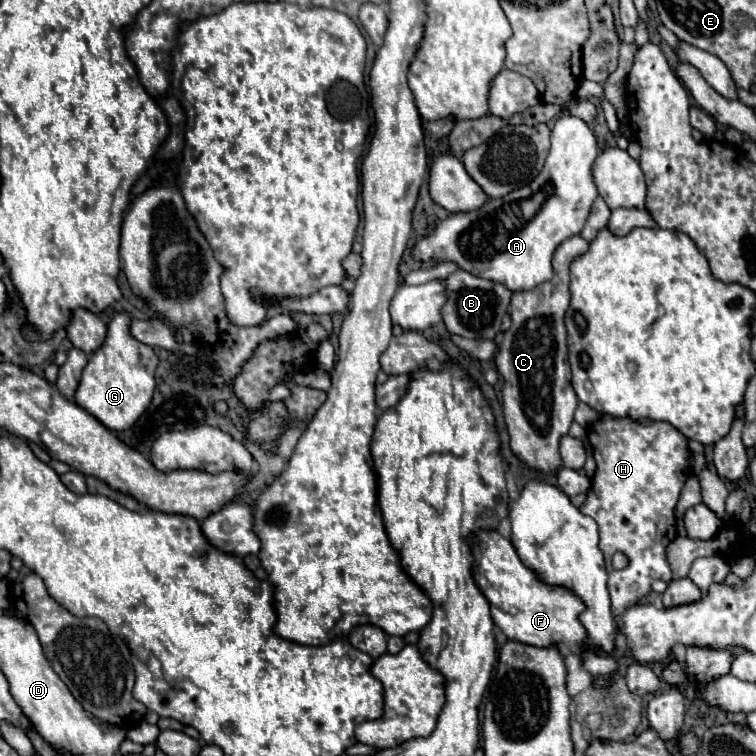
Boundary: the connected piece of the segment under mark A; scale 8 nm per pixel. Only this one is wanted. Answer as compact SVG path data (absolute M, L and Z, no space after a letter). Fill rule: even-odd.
M577 116L557 118L551 130L549 156L531 184L513 190L503 198L487 200L477 210L449 214L433 232L415 240L411 258L415 262L455 262L463 270L479 266L473 270L477 276L501 284L513 294L533 290L537 284L551 280L551 258L555 248L565 238L583 230L589 208L597 198L597 188L591 178L591 164L597 154L597 138L589 124ZM527 200L539 202L535 214L529 218L523 214L523 204Z

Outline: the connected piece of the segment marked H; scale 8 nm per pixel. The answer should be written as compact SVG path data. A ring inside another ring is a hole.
M603 418L587 428L589 442L593 446L593 456L597 462L597 472L593 476L593 486L587 494L581 512L591 516L599 526L599 548L605 556L607 574L609 574L609 594L613 616L619 618L627 608L639 604L645 596L651 594L651 582L661 578L671 582L671 570L665 560L667 544L677 536L675 532L675 504L683 482L689 478L689 448L681 432L677 432L667 422L653 422L651 426L641 426L629 418ZM613 552L623 552L629 558L627 568L615 570L611 566Z

